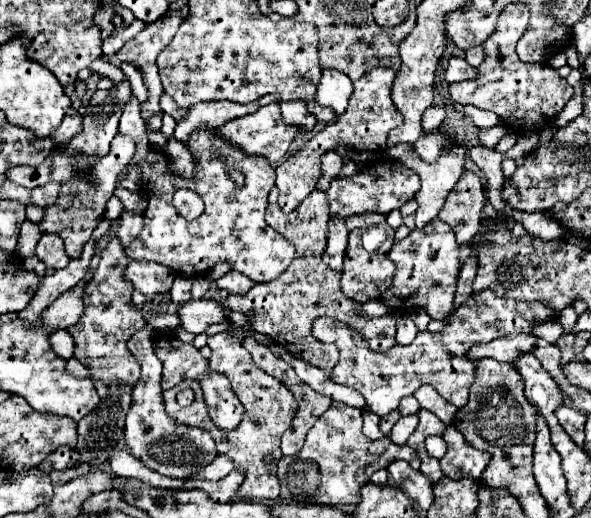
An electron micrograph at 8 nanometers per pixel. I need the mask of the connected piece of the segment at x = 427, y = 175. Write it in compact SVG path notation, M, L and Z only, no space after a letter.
M448 136L448 148L450 148L450 152L446 152L444 156L440 156L440 160L438 160L436 164L424 164L420 158L416 158L416 154L412 152L412 144L398 144L396 148L390 148L390 150L388 150L388 154L390 154L392 158L396 158L396 160L402 162L404 166L412 168L412 170L420 176L422 186L420 186L420 190L416 192L416 202L418 202L416 226L424 226L424 224L432 222L432 220L438 216L440 208L444 206L444 200L446 200L448 192L454 188L454 184L456 184L458 178L460 178L460 172L462 172L462 168L464 168L464 148L460 148L452 136Z

